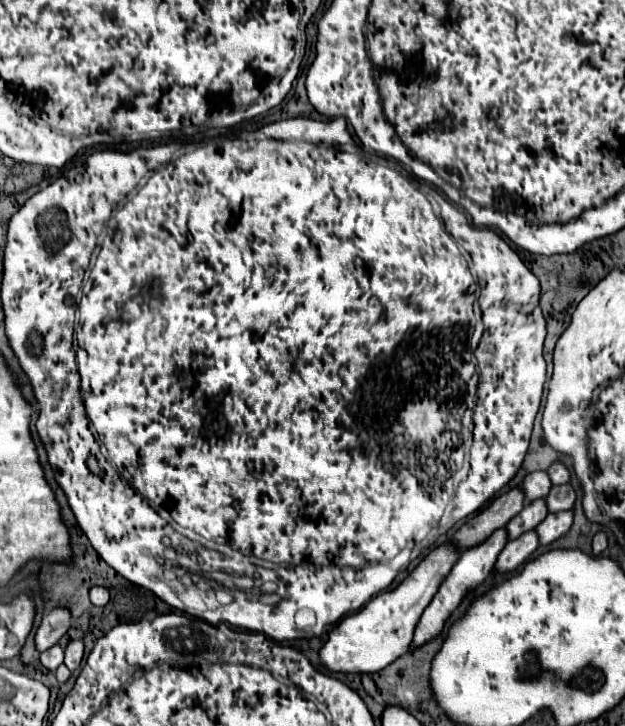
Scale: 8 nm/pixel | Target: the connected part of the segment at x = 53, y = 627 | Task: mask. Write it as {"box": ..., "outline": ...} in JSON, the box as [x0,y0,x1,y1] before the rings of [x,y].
{"box":[36,607,72,651],"outline":[[[54,607],[50,613],[44,615],[38,631],[36,631],[36,647],[38,651],[46,651],[48,647],[56,645],[60,637],[72,627],[72,615],[68,607]]]}

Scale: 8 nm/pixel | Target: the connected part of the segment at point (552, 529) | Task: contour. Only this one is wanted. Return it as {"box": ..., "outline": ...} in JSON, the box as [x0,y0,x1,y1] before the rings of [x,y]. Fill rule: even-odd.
{"box":[536,511,574,545],"outline":[[[558,511],[558,513],[548,513],[548,517],[536,527],[540,543],[548,545],[552,541],[556,541],[558,537],[562,537],[570,525],[574,521],[574,511]]]}

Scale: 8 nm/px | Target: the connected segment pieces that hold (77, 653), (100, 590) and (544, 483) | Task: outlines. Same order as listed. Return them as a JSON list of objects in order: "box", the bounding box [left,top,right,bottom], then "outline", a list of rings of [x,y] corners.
[{"box":[64,639,84,671],"outline":[[[80,639],[70,641],[70,643],[68,643],[68,647],[66,647],[64,665],[66,665],[70,671],[74,671],[74,669],[78,669],[78,665],[80,665],[82,657],[84,657],[84,643],[82,643]]]},{"box":[90,587,110,607],"outline":[[[92,587],[92,589],[90,589],[90,601],[92,601],[94,605],[104,607],[104,605],[108,603],[108,599],[110,599],[108,589],[104,589],[104,587]]]},{"box":[522,471,552,501],"outline":[[[532,471],[532,473],[526,475],[522,487],[524,487],[528,501],[534,501],[538,497],[546,497],[552,483],[550,483],[550,477],[548,477],[546,471]]]}]

